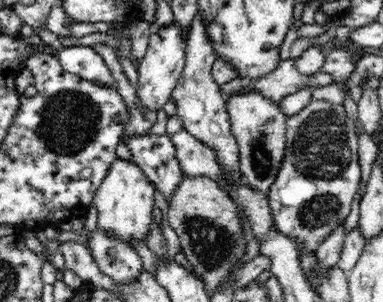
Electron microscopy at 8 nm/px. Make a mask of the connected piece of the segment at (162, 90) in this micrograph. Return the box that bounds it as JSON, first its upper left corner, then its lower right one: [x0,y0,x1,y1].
[136,21,186,111]

